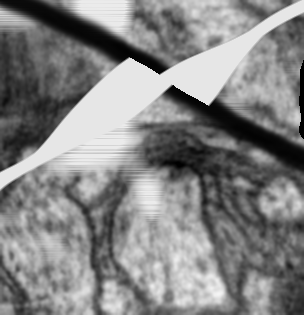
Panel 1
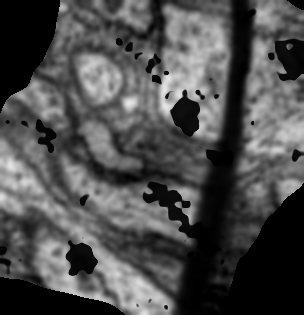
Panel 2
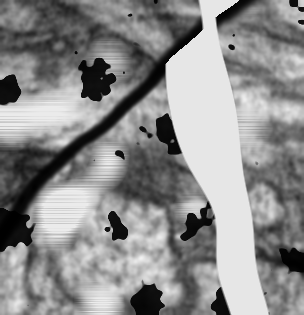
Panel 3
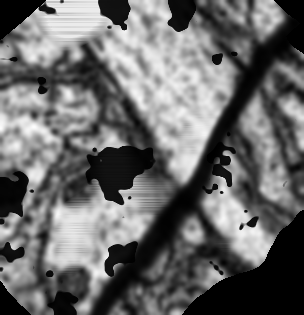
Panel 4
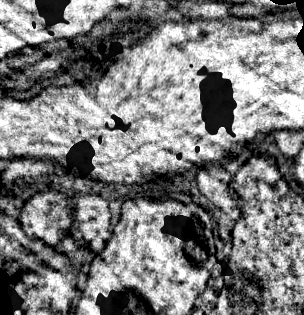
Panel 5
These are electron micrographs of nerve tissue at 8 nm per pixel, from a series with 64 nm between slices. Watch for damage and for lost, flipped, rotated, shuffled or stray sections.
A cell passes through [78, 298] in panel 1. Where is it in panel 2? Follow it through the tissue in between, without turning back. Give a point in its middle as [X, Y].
[273, 128]

